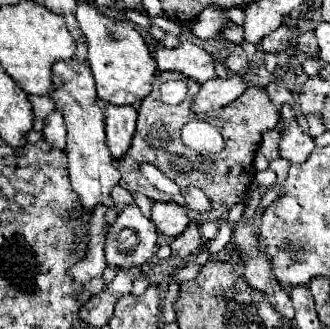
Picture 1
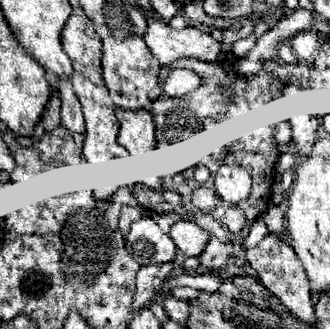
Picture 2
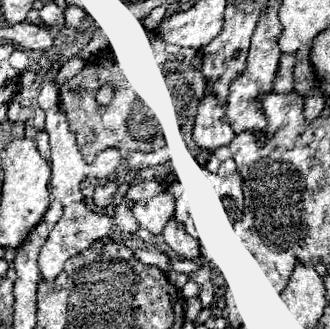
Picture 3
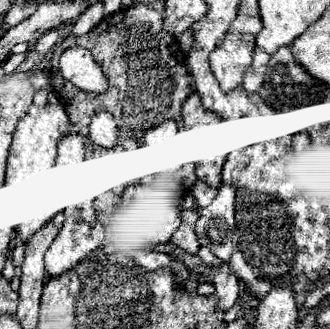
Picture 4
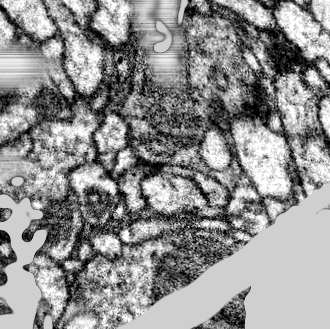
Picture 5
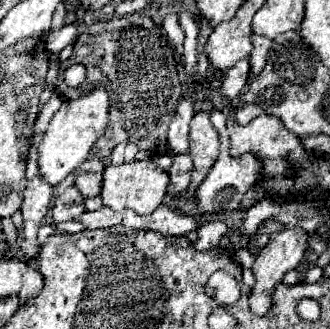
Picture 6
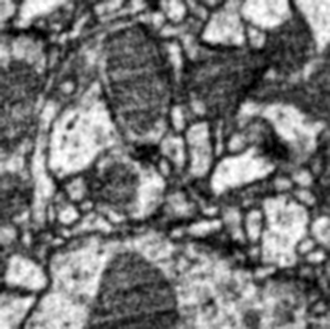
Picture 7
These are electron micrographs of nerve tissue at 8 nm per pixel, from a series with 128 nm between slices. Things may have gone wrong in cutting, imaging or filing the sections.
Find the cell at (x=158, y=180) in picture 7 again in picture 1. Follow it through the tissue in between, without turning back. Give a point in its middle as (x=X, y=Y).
(x=171, y=218)

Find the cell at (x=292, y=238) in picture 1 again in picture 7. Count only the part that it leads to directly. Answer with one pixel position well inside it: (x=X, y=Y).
(x=85, y=128)

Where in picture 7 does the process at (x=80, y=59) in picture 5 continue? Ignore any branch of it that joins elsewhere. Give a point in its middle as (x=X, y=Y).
(x=224, y=30)

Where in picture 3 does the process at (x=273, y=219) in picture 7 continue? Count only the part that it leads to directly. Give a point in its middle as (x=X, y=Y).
(x=301, y=303)

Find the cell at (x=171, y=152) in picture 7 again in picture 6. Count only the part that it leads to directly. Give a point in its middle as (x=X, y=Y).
(x=181, y=163)

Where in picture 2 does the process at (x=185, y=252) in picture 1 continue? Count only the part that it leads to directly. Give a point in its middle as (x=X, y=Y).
(x=215, y=258)

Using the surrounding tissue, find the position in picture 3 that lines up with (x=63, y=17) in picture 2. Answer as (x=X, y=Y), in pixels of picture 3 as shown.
(x=289, y=15)

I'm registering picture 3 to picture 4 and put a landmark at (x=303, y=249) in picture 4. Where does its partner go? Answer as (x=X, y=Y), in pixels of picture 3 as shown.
(x=310, y=215)

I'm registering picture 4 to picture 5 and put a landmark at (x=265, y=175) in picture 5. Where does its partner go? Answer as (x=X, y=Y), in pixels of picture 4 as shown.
(x=47, y=146)

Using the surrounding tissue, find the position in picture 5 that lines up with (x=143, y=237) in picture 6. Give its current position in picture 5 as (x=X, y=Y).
(x=170, y=233)

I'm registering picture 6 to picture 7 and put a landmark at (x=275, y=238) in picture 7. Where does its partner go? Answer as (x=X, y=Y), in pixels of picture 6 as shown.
(x=270, y=238)

